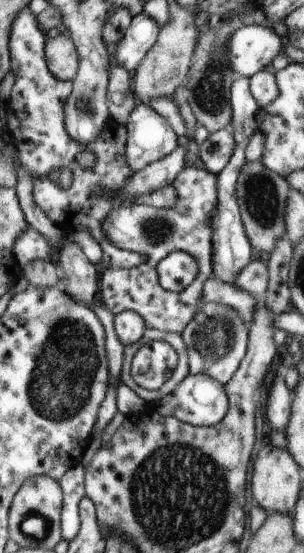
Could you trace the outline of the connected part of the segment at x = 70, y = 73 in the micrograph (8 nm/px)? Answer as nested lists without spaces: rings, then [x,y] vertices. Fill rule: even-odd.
[[[47,35],[45,43],[45,59],[49,71],[59,81],[73,81],[79,71],[79,53],[71,37],[65,35]]]

